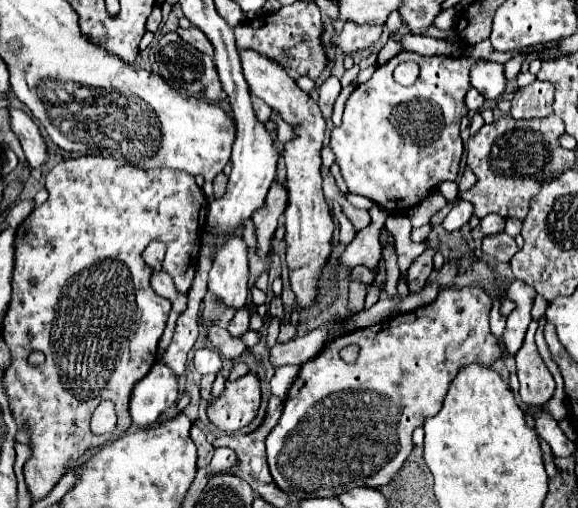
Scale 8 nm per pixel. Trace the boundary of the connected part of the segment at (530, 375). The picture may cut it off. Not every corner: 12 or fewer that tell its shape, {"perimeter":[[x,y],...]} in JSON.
{"perimeter":[[529,325],[515,355],[519,395],[533,403],[553,397],[555,381],[537,351]]}

